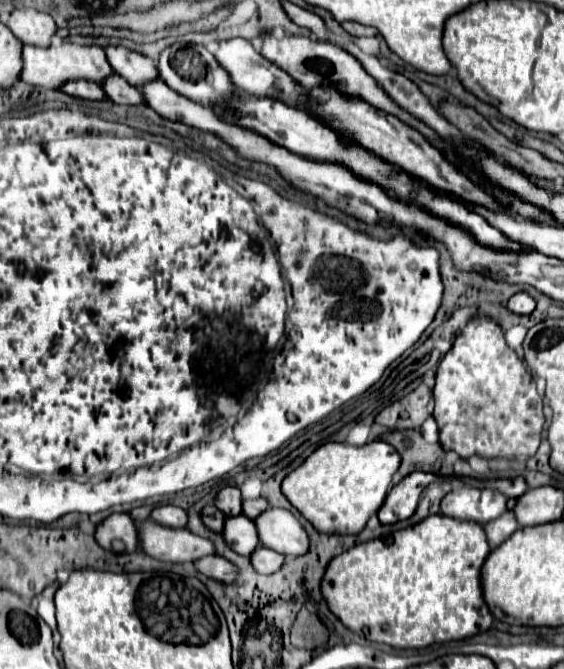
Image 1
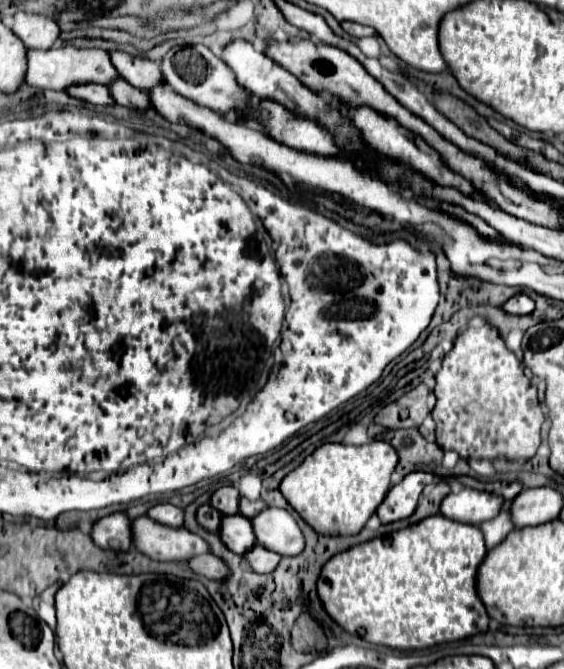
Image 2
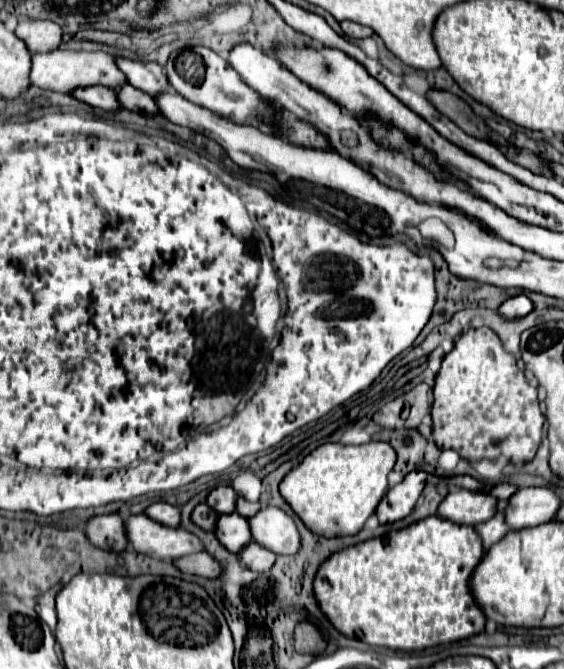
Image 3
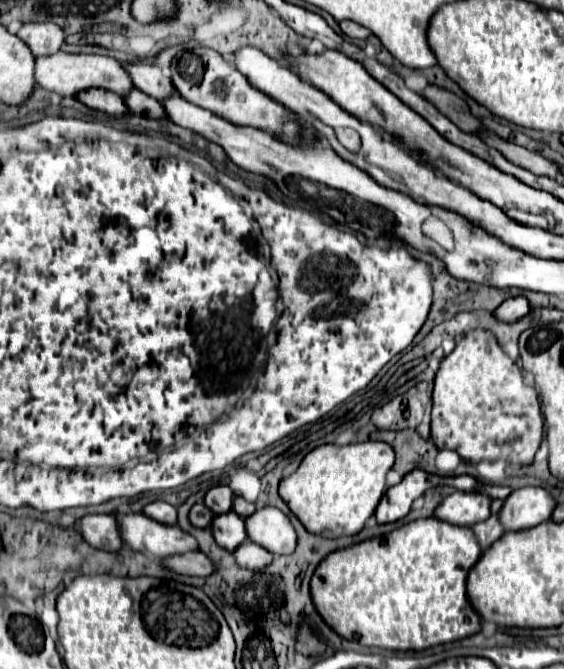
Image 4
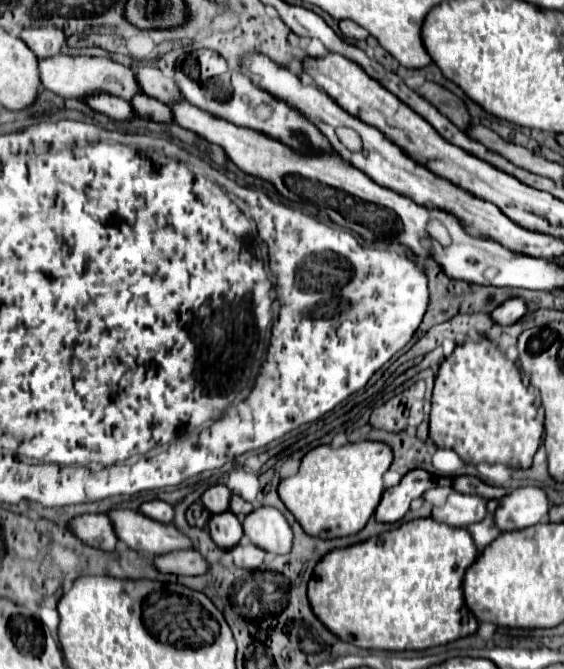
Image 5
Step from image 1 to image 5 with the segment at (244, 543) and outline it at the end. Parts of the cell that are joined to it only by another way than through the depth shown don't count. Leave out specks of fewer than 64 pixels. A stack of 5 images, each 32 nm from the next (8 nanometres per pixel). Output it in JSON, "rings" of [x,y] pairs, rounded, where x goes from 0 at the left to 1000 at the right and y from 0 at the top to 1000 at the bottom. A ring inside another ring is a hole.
{"rings":[[[411,765],[376,768],[365,789],[369,789],[369,798],[376,801],[376,807],[383,807],[383,813],[397,822],[418,816],[433,801],[429,780]]]}

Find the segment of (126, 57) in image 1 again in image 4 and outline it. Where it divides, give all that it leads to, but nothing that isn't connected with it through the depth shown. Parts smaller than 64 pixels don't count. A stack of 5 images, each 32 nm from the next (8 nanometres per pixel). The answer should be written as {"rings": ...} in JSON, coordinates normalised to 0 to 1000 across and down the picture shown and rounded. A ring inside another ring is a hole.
{"rings":[[[220,96],[220,102],[230,108],[234,123],[252,138],[262,138],[262,143],[277,149],[291,149],[291,143],[305,143],[309,126],[298,114],[287,111],[287,105],[273,96]]]}

